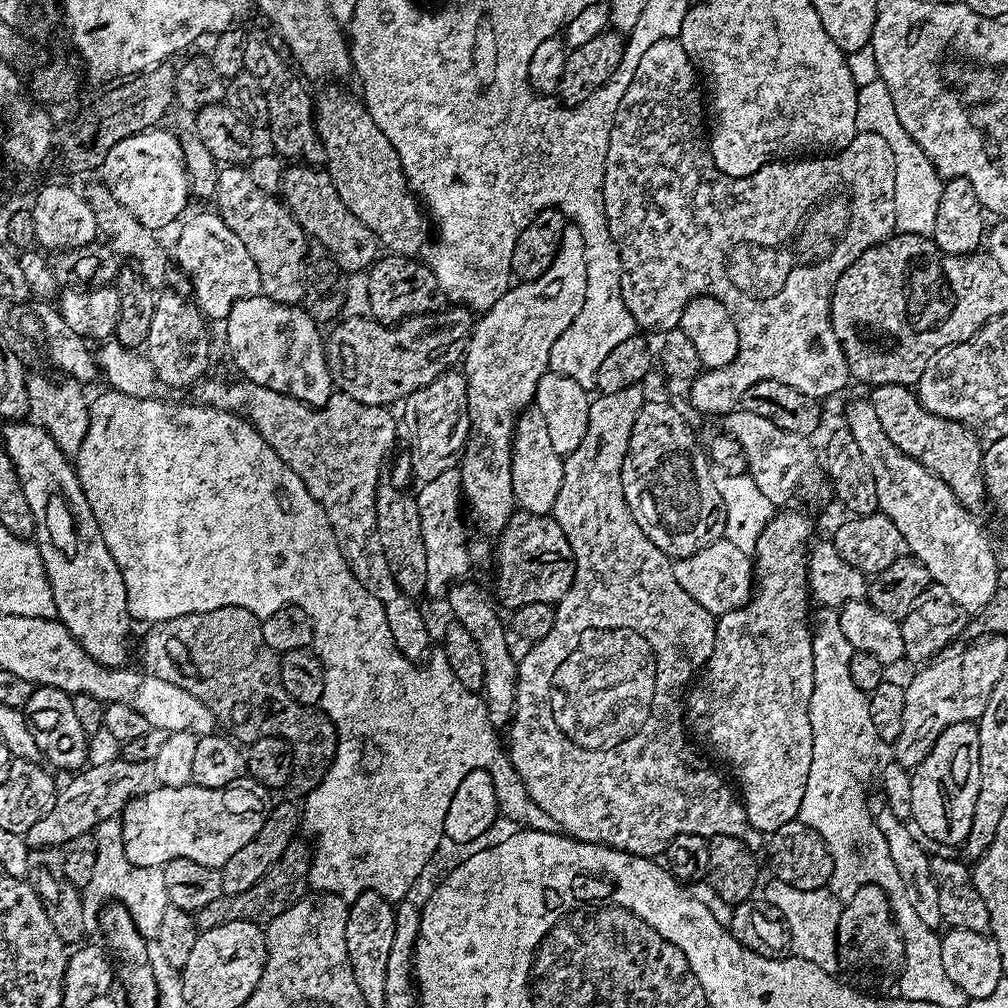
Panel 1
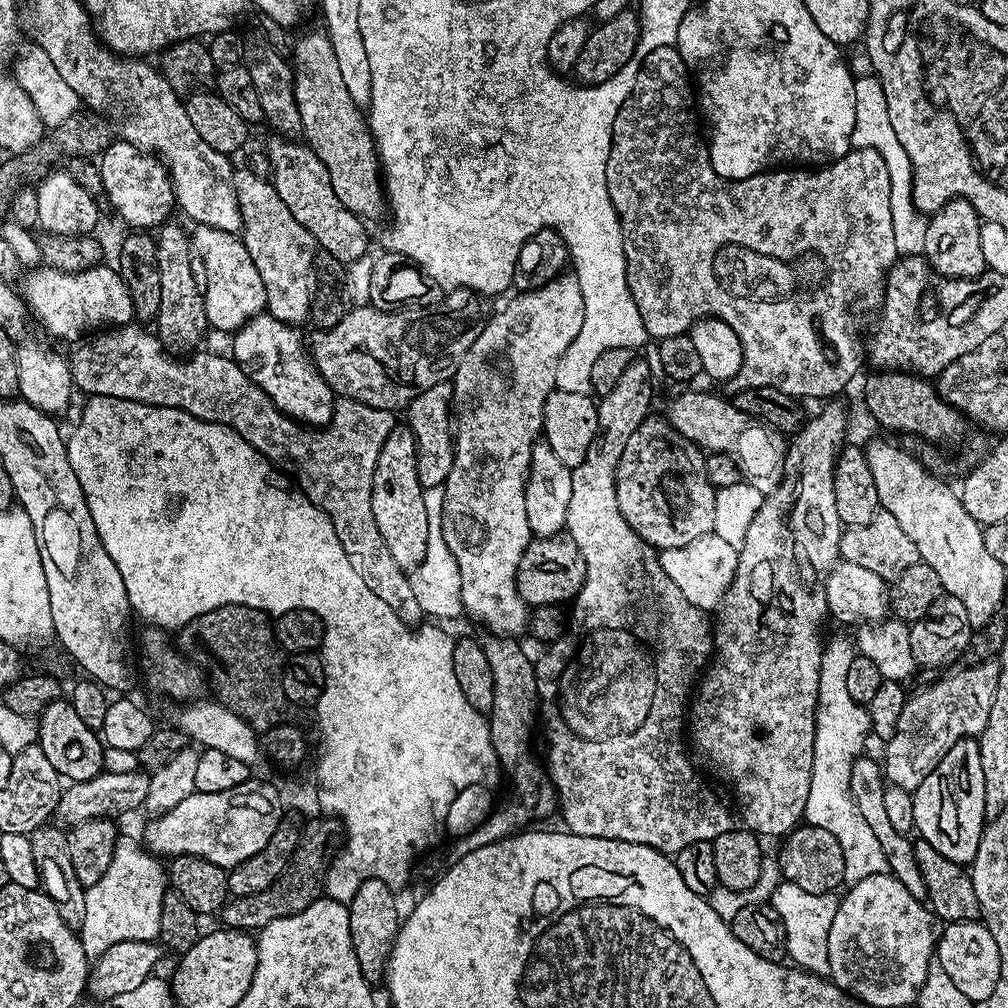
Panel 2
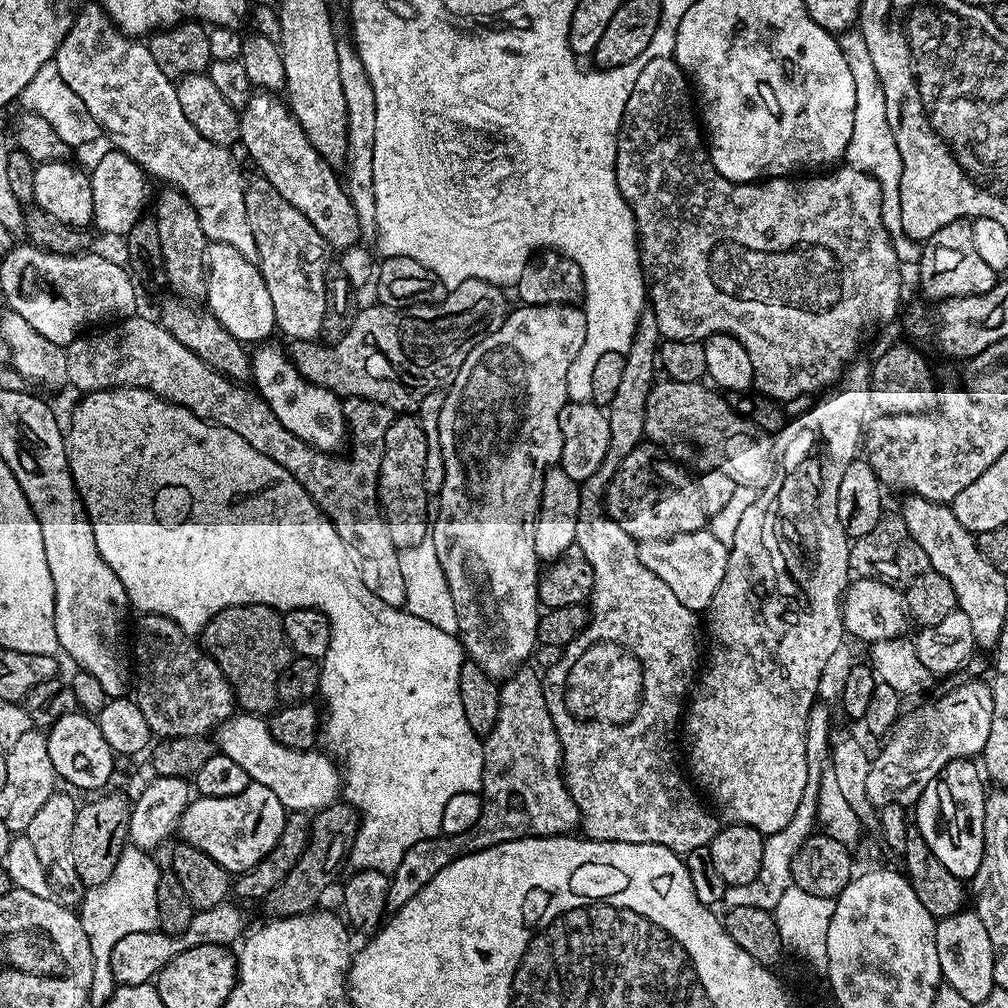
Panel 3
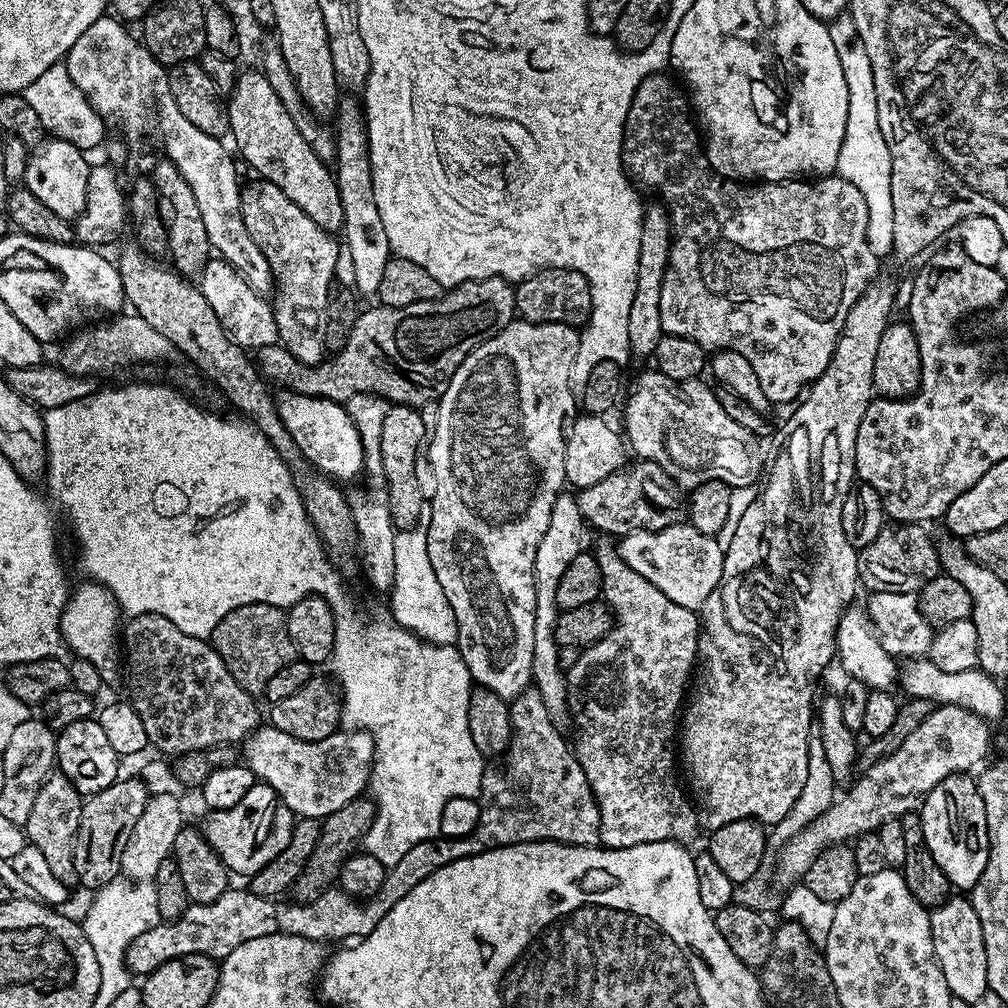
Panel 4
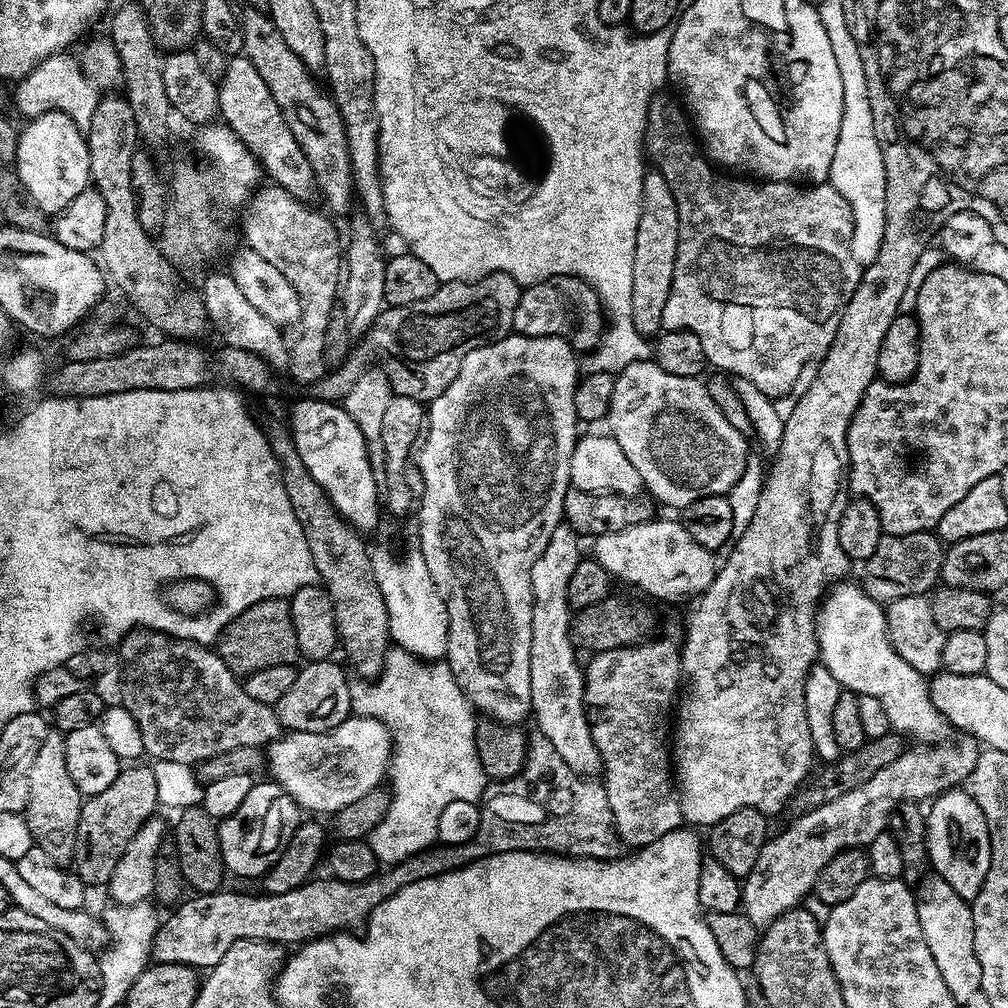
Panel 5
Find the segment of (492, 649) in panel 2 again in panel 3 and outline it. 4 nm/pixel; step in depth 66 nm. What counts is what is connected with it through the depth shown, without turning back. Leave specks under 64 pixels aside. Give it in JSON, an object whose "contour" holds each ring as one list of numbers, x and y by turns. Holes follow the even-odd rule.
{"contour":[[521,666,507,677,500,684,500,697,498,698,498,718,494,730,490,730,488,736,483,737,484,745,484,787,482,789,482,814,478,818,478,822,470,830,466,830,462,834,438,835,434,838,426,838,422,842,414,842,414,846,410,846,410,850,406,850,406,854,402,854,402,862,398,862,398,866,390,874,388,881,388,906,389,909,395,910,406,906,406,902,410,898,414,898,414,894,418,894,418,890,422,890,422,886,426,886,426,882,430,882,430,878,434,878,434,874,438,874,438,870,442,870,442,866,450,866,450,862,454,862,463,856,469,856,475,852,480,852,484,848,489,848,495,844,502,842,510,842,517,840,523,836,562,836,572,834,577,831,580,823,580,811,574,802,574,798,570,794,570,790,564,784,564,759,562,758,562,746,558,742,558,734,554,730,554,722,550,718,550,710,546,706,546,694,544,693,544,682,541,673,535,672,529,666]]}

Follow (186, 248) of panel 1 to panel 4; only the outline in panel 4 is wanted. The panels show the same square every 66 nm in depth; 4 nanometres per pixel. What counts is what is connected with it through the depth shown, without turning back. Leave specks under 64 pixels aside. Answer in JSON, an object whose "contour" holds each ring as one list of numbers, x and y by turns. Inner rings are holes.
{"contour":[[219,258,209,259,203,272,199,273,198,287,206,298,206,302,210,302,214,314,218,314,218,322,222,322,229,338,241,348,259,350,277,343,278,326,273,305,269,301,267,304,264,301,267,299,243,280,239,270,234,266,230,266,225,260]]}

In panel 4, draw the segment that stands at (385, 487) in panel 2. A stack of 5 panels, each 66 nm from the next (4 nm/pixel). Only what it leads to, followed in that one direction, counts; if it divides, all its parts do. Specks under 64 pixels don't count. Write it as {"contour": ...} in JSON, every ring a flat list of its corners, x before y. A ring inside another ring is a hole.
{"contour":[[393,404,382,422,382,474,386,478,388,509,392,515,392,523,400,530,417,527,426,512,426,492,425,489,424,492,420,489,416,463,419,460,421,463,422,445,430,428,427,423,424,425,424,416,420,412,423,411,411,404]]}

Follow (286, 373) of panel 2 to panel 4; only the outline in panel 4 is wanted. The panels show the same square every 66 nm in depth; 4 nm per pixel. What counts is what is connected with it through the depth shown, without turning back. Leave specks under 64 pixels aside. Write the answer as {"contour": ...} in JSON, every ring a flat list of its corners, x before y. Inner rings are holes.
{"contour":[[287,390,281,391,274,401,282,426,290,430,290,438,294,438,298,450,302,450,317,473,336,482,352,480,355,476,357,479,363,473,364,451,360,435,354,422,350,422,350,414,343,403]]}

